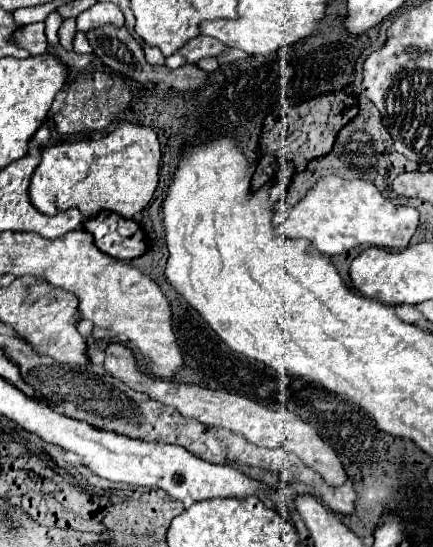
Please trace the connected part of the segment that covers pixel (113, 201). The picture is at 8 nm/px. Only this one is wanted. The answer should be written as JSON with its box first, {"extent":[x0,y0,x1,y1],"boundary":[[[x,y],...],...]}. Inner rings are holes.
{"extent":[29,123,161,217],"boundary":[[[119,123],[113,133],[103,139],[89,139],[89,141],[65,141],[59,145],[51,145],[43,149],[41,163],[35,169],[29,185],[31,203],[43,215],[57,215],[71,207],[79,209],[83,217],[95,217],[101,211],[113,211],[123,217],[133,217],[135,213],[143,211],[145,205],[151,201],[157,181],[159,181],[159,161],[161,149],[157,135],[151,127],[141,127],[133,123]]]}

